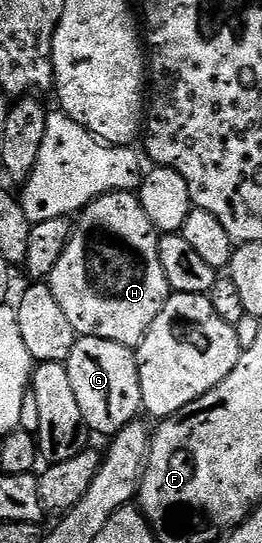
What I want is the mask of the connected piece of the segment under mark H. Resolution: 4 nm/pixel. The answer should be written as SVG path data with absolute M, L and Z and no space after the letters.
M114 191L97 197L78 212L69 245L65 245L65 253L61 253L61 261L57 261L49 277L53 297L57 297L57 305L69 317L76 336L101 337L105 341L117 341L117 345L138 348L149 325L153 325L157 313L161 313L165 301L173 294L165 269L161 269L159 236L153 221L145 217L138 194L130 191Z

